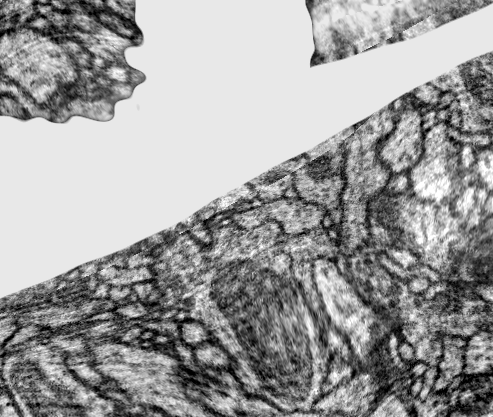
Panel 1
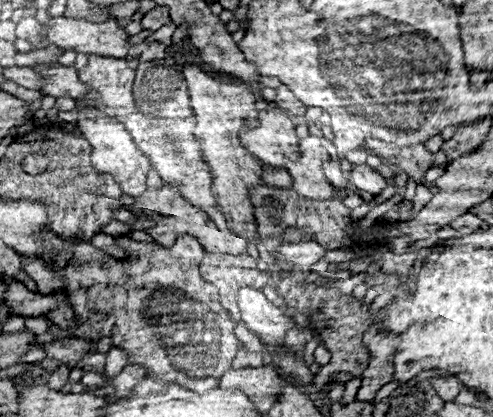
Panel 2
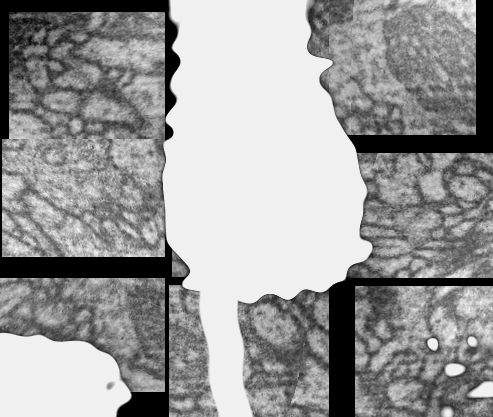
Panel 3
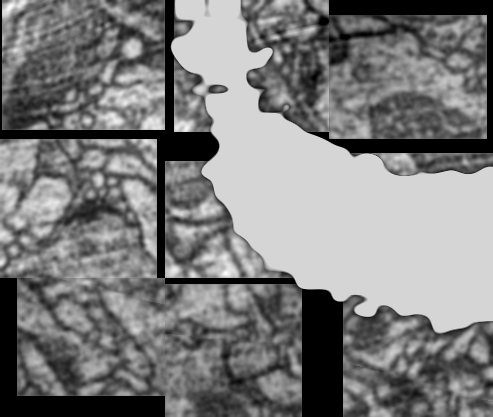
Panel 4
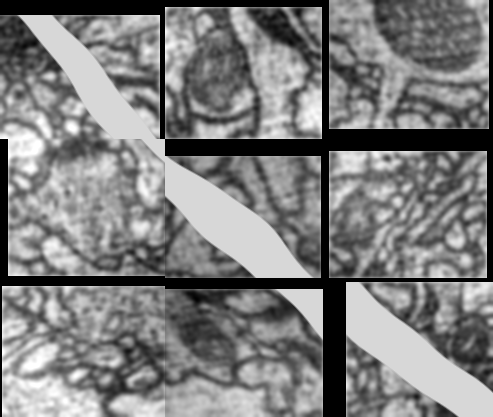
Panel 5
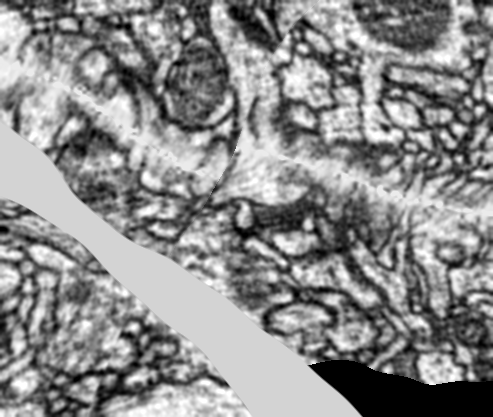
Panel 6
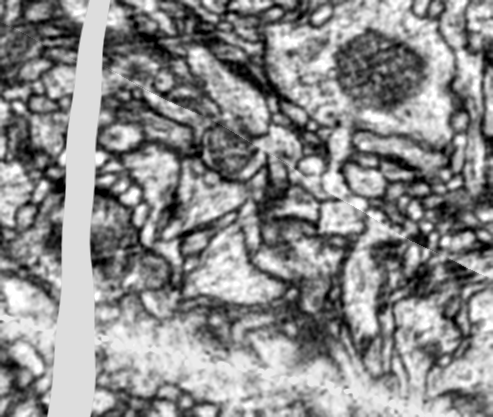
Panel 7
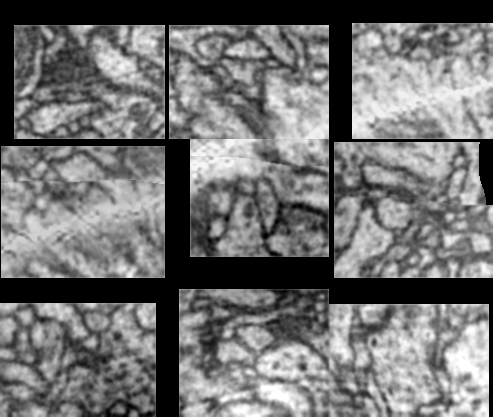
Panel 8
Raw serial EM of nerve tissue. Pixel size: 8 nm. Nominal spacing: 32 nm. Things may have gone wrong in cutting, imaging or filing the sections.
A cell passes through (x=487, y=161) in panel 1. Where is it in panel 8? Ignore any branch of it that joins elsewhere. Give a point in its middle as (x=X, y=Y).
(x=395, y=214)

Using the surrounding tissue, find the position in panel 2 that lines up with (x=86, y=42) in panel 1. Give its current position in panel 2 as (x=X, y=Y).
(x=43, y=88)

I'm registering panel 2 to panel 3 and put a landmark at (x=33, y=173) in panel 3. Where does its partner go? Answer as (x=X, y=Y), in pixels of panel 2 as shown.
(x=50, y=198)

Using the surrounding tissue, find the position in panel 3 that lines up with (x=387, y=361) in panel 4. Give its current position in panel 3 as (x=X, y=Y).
(x=387, y=271)

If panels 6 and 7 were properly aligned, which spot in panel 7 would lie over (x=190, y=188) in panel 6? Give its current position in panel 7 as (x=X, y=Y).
(x=180, y=251)

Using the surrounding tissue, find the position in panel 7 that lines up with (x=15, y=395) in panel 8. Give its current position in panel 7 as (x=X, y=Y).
(x=9, y=377)

